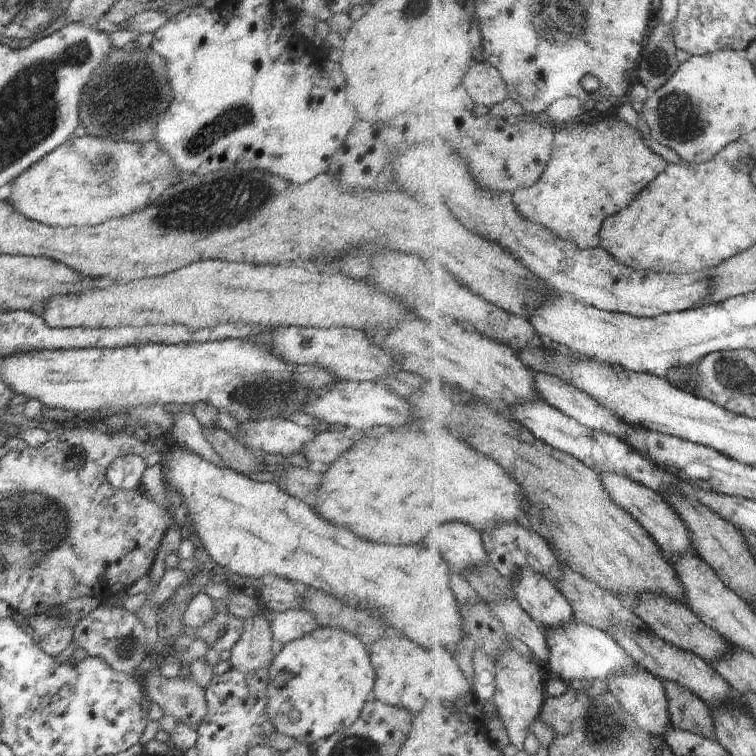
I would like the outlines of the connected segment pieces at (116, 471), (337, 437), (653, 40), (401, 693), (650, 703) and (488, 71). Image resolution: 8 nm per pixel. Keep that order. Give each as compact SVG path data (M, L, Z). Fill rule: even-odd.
M131 451L113 461L107 468L107 482L120 491L138 489L143 472L147 468L145 456L142 452Z
M322 432L316 434L314 440L303 447L303 456L309 463L323 462L332 465L348 448L355 444L355 440L348 439L342 432Z
M660 23L647 40L637 73L650 92L663 88L679 71L678 52L672 26Z
M392 636L374 642L368 650L369 658L372 658L372 664L376 668L373 696L379 702L404 708L412 716L416 716L426 707L426 698L428 702L444 702L470 696L466 676L460 672L464 660L448 648L424 649L408 638Z
M640 665L631 674L612 677L609 682L611 694L622 704L622 709L631 715L644 731L652 735L664 736L671 728L671 709L664 680Z
M475 61L464 84L473 100L489 109L511 97L512 90L500 70L486 61Z

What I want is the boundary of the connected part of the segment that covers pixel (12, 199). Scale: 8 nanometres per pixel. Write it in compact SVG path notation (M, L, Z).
M73 136L12 182L8 202L25 218L48 227L92 227L141 211L176 180L178 170L156 141L130 144Z

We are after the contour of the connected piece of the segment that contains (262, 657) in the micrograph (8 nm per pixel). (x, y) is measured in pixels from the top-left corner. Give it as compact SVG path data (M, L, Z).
M267 612L244 620L244 633L229 651L229 666L240 673L268 669L275 658L272 651L273 635Z

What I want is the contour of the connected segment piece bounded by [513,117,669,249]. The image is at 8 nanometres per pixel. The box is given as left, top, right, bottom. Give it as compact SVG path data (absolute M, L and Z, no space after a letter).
M598 118L597 123L572 124L557 130L553 158L542 179L532 188L513 194L519 214L540 224L561 240L582 249L601 247L604 224L633 203L664 172L668 162L652 152L642 132L619 118Z

